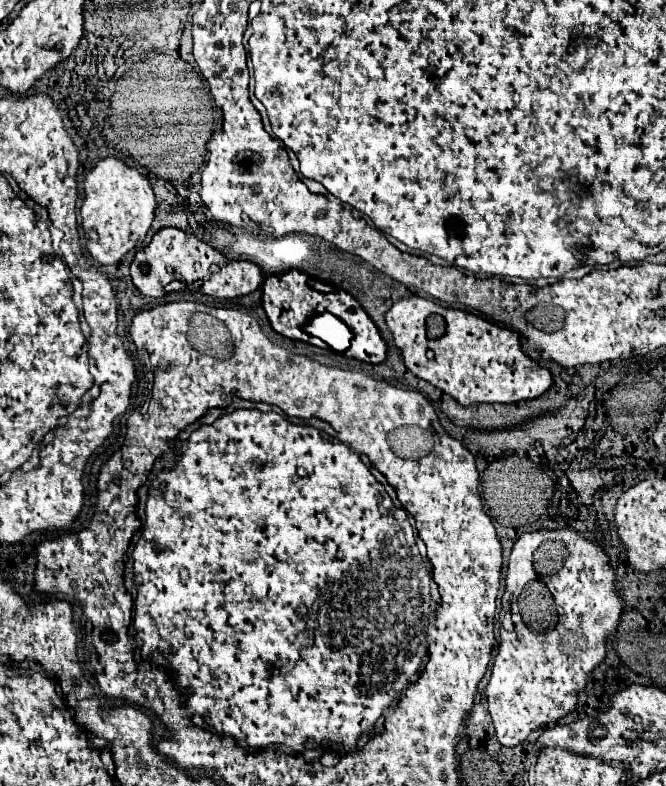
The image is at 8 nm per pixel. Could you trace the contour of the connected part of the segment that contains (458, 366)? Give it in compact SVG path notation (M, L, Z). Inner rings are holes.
M413 296L395 302L385 320L393 332L395 344L403 350L407 368L415 376L453 396L461 406L481 402L509 404L519 400L533 400L547 392L553 384L551 370L523 352L517 332L499 328L465 310L445 308L435 304L433 300ZM431 314L441 314L447 320L447 332L437 340L427 338L427 318ZM427 350L433 350L435 356L427 358Z

